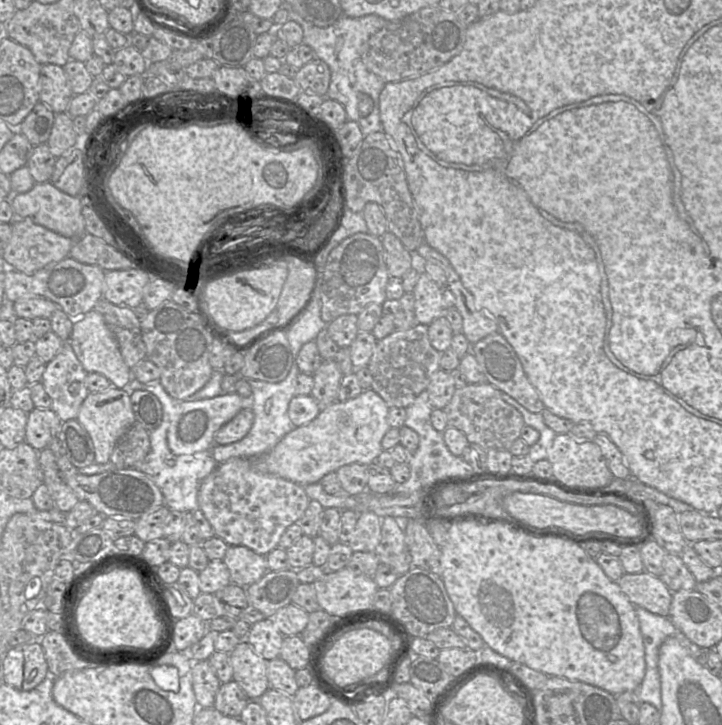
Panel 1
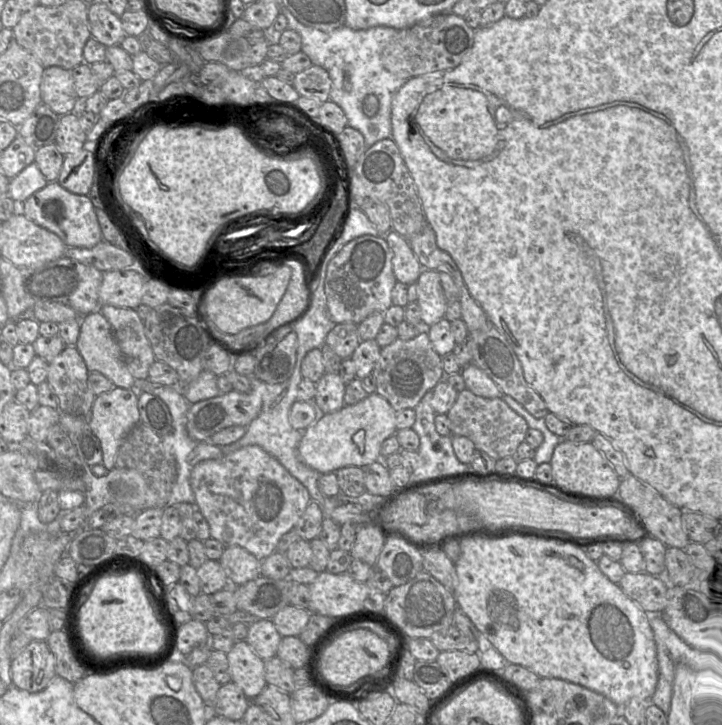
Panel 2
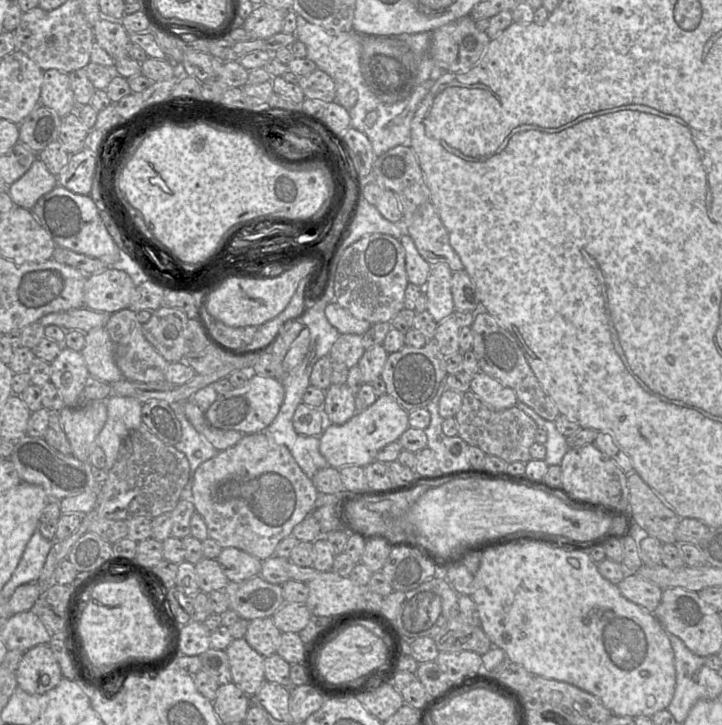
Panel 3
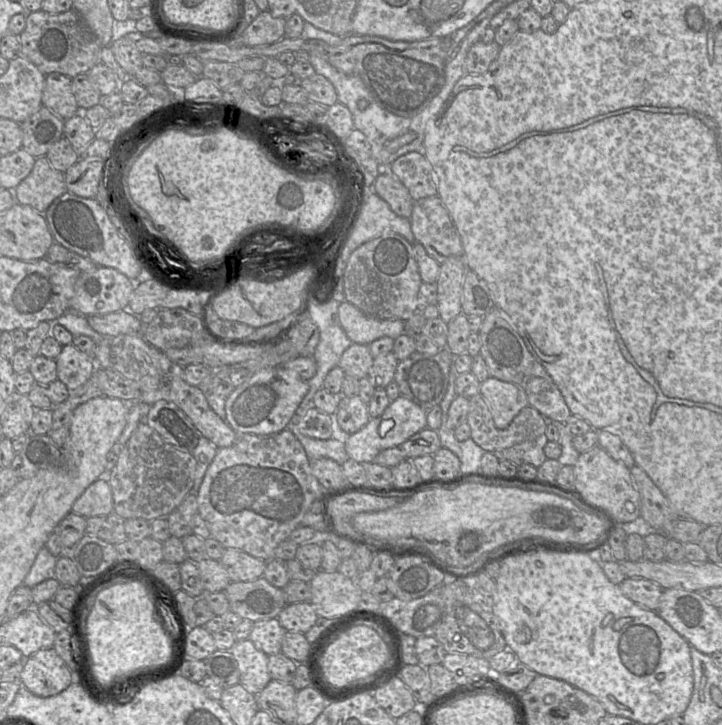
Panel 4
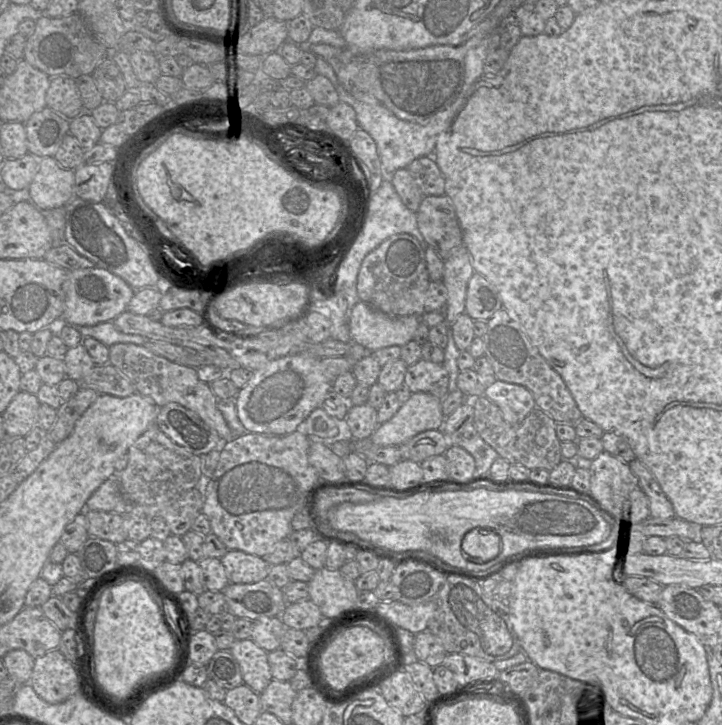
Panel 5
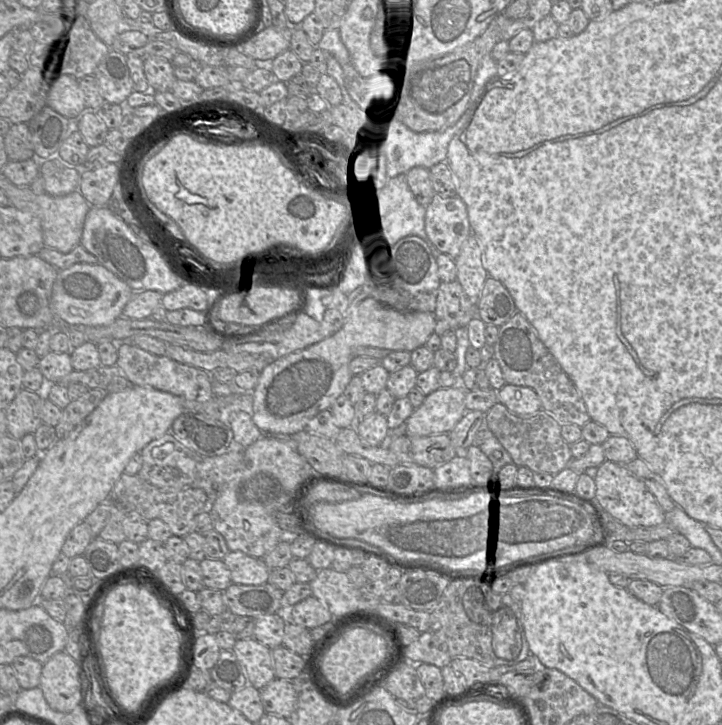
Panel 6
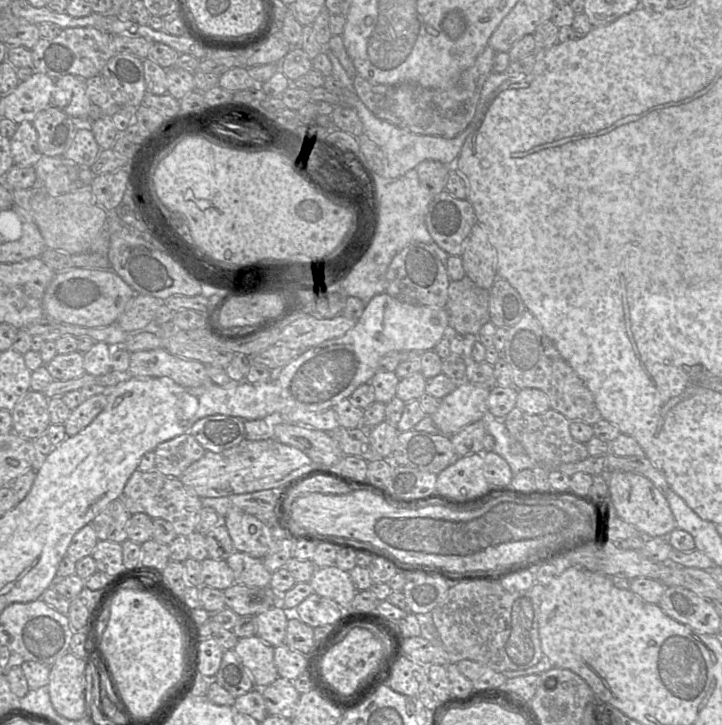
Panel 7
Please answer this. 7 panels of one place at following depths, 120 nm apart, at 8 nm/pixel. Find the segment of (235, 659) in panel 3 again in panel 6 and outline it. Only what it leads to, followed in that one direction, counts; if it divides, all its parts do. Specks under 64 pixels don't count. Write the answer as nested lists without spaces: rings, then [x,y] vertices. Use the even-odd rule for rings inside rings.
[[[254,637],[237,640],[232,651],[242,664],[249,685],[260,690],[276,678],[271,649]]]

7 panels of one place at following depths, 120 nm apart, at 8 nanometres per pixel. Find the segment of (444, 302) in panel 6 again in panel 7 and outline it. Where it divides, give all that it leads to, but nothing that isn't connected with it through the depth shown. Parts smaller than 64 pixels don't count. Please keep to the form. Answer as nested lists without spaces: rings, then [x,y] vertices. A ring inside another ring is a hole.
[[[469,277],[451,281],[448,286],[448,299],[445,305],[449,326],[460,335],[478,335],[481,327],[490,322],[489,290],[477,286]]]

